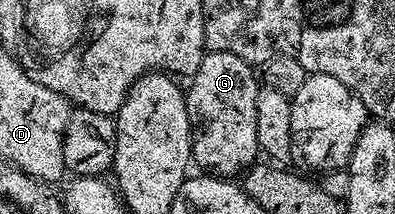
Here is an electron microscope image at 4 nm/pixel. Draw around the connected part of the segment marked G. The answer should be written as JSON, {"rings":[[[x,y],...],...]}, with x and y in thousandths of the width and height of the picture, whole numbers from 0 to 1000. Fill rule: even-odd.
{"rings":[[[524,234],[478,388],[468,430],[489,757],[534,818],[610,822],[658,724],[648,640],[648,435],[658,369],[646,318],[597,266],[597,248]]]}

